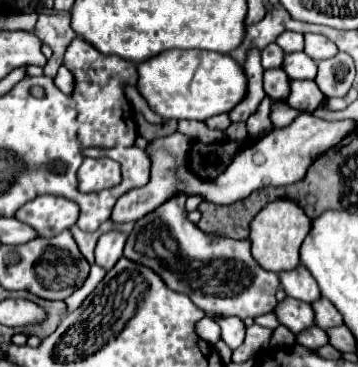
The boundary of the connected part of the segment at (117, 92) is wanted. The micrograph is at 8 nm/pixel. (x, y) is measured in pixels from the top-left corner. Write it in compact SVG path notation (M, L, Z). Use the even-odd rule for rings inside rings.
M75 37L65 51L65 65L75 75L73 99L79 111L79 141L87 147L129 147L137 137L137 123L131 103L123 95L123 85L137 85L137 67L121 57L101 55L93 45Z

